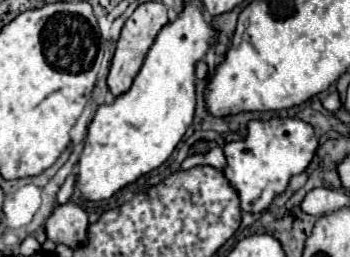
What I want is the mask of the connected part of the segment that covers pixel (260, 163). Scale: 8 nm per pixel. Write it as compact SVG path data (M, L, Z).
M302 119L250 121L248 137L244 141L224 145L228 159L228 169L224 169L224 173L240 195L242 211L264 211L272 203L272 199L286 189L290 177L302 173L310 165L316 149L318 139L314 135L314 129Z

